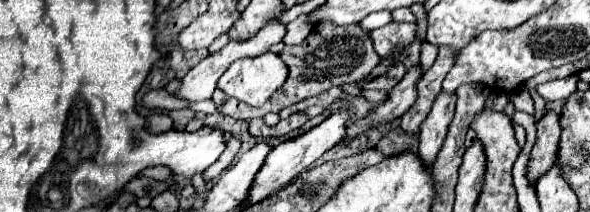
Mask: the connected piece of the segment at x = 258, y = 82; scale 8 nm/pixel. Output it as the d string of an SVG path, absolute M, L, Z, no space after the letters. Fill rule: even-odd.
M277 53L239 59L221 75L217 87L251 107L261 107L287 79L289 67Z

